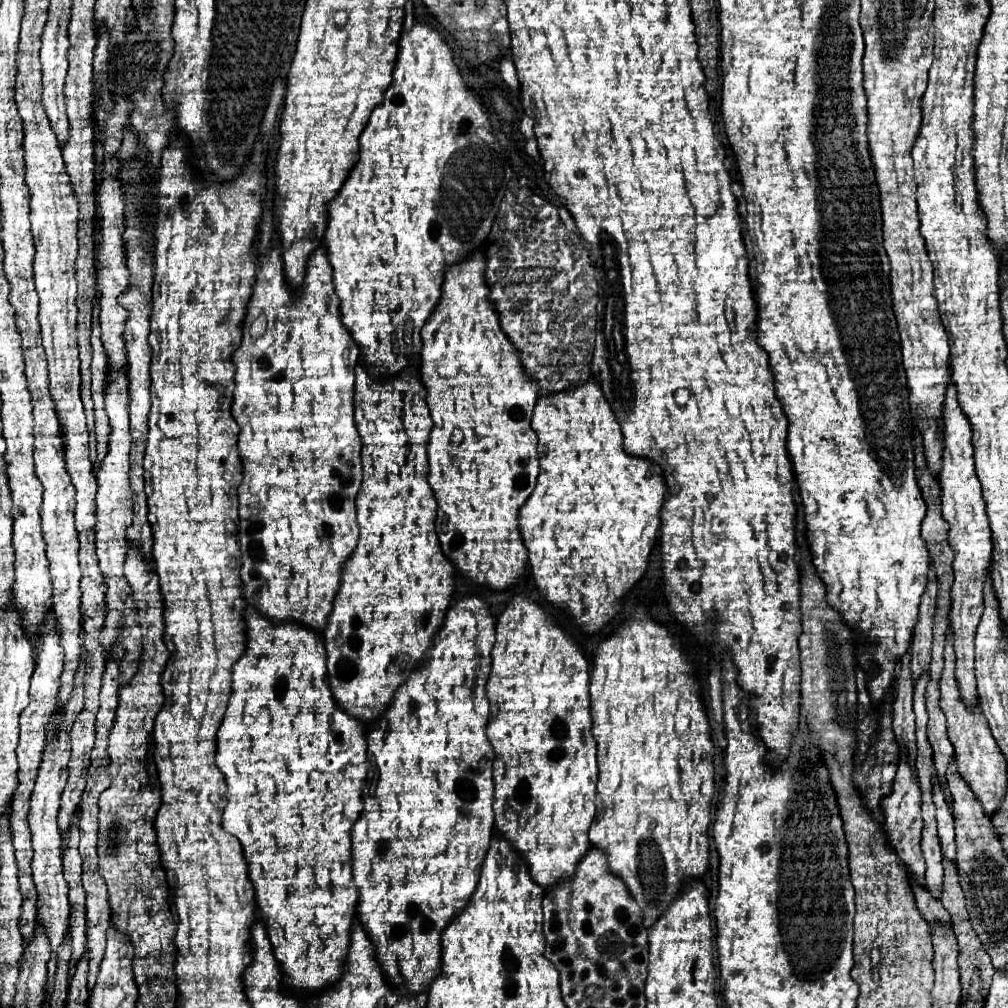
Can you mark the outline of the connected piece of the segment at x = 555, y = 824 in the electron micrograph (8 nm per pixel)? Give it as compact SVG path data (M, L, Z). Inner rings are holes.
M523 594L515 596L511 604L503 610L499 622L497 622L497 644L491 650L493 666L491 666L491 676L487 682L487 698L491 702L491 714L489 714L489 724L487 724L487 738L495 750L495 762L493 762L493 782L495 782L495 830L503 834L503 838L511 838L511 844L523 854L523 860L527 866L531 866L531 878L539 882L539 886L551 890L559 882L573 878L575 868L579 860L587 854L589 850L589 826L595 818L595 784L597 784L597 746L595 738L591 736L591 714L589 714L589 664L583 656L583 650L557 626L557 622L533 600L525 598Z

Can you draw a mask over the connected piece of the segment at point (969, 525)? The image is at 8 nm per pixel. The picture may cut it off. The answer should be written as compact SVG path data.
M953 384L947 388L947 400L943 408L945 420L945 452L943 452L943 470L939 474L941 484L941 506L943 518L949 522L949 544L953 546L953 572L955 582L951 588L951 628L955 636L955 678L967 708L975 706L977 686L975 686L975 632L979 618L983 614L983 582L987 580L987 562L991 560L991 530L989 518L985 512L985 500L981 496L981 484L975 474L973 464L973 444L971 444L971 424L961 412L957 402L957 390Z

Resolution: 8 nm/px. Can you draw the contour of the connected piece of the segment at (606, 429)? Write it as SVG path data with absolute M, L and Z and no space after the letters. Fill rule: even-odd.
M593 378L549 398L539 398L531 426L539 438L541 470L533 494L519 512L519 532L529 552L531 576L543 600L563 608L585 634L595 634L621 612L623 598L647 570L661 524L663 476L655 462L629 456L623 450L621 428Z

